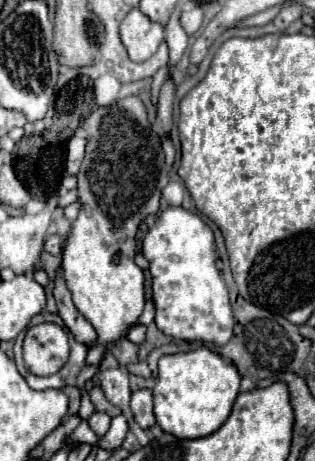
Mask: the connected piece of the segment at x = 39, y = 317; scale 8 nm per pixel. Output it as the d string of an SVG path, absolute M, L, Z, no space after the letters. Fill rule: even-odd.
M40 312L40 314L36 314L36 316L30 320L30 326L36 326L36 324L40 324L40 322L54 322L54 324L64 326L64 320L62 320L58 314L50 314L50 312Z

